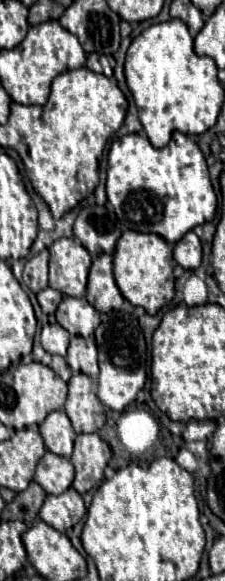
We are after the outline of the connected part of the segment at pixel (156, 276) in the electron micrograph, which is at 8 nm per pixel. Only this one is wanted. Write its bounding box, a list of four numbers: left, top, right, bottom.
[113,231,175,315]

